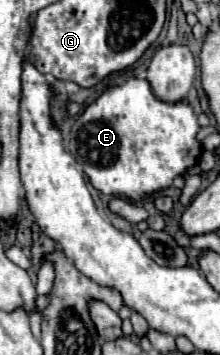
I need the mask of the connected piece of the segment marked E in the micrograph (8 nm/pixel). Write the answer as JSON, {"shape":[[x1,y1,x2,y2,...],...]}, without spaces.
{"shape":[[130,77,126,83,104,91,94,103,90,103,84,109,84,113,76,119,70,131,70,141,76,161,82,165,90,183,98,191,138,201,142,197,152,199,156,193,168,189,174,177,182,175,188,167,200,161,202,153,200,153,200,143,196,141,198,129,200,129,198,119,188,103,174,103,174,105,164,103,154,97,150,83,146,79]]}

